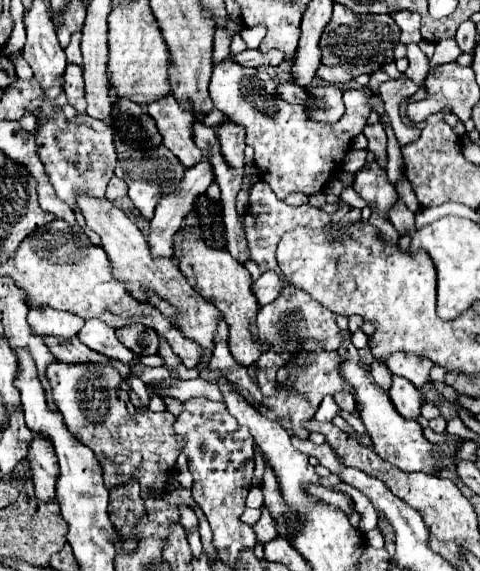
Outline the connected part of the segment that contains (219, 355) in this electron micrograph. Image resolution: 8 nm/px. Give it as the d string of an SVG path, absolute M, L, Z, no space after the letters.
M220 320L218 324L218 332L216 332L216 338L214 338L214 356L210 360L210 366L212 368L218 368L222 372L230 372L230 370L238 370L242 368L230 354L228 350L228 324L224 320Z

